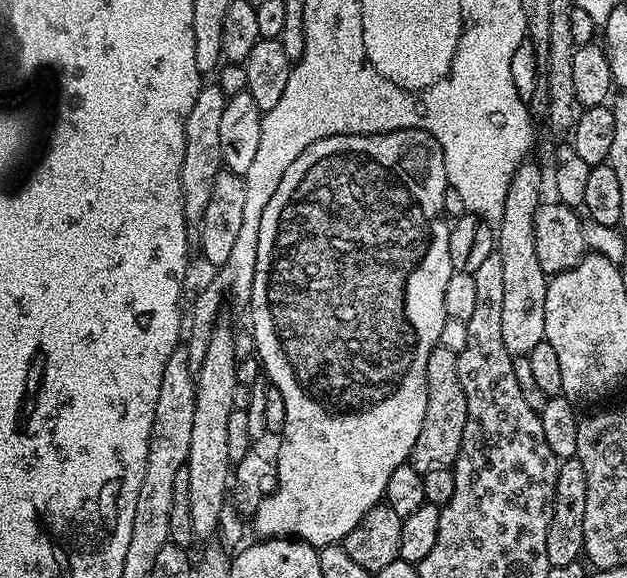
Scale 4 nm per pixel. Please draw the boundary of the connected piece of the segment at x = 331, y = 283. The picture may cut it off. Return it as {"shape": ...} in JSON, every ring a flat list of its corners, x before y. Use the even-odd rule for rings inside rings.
{"shape":[[414,127,404,131,386,131,380,135,338,135,309,145,309,149,305,149,305,153,301,153,289,169,285,169,285,177,281,177,277,193,273,193,269,205,265,205,257,237,257,269,253,273,249,292,249,330,255,338,255,353,263,364,264,376,285,401,285,429,281,432,280,439,283,440,279,443,279,455,275,459,279,486,255,510,253,522,256,536,264,539,294,537,316,549,338,544,359,524,361,517,369,513,369,509,381,502,393,471,410,460,411,450,425,421,429,353,439,346,441,329,448,319,445,288,453,273,449,261,451,229,443,209,448,185,443,153,428,131,418,131]]}

